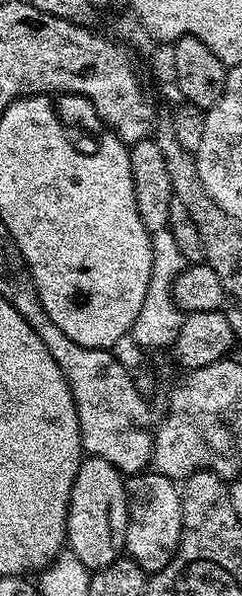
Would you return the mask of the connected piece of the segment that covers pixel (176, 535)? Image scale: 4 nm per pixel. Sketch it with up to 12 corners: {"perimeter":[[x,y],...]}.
{"perimeter":[[129,475],[127,555],[160,572],[182,534],[177,481]]}

